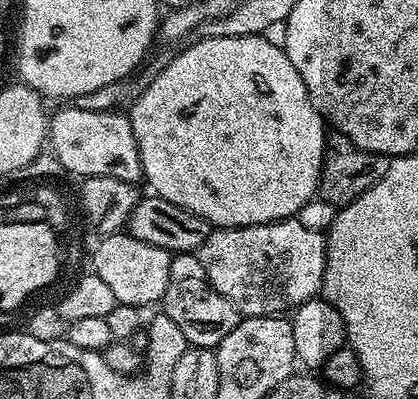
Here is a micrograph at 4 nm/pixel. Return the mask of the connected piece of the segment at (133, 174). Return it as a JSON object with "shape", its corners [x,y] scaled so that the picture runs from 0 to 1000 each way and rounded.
{"shape":[[[175,261],[153,263],[160,266],[153,276],[141,276],[134,286],[124,283],[117,296],[117,376],[132,383],[132,396],[163,426],[170,436],[189,436],[191,449],[220,446],[222,439],[232,441],[270,441],[280,451],[299,451],[301,456],[330,459],[342,446],[342,424],[337,421],[337,381],[328,371],[328,341],[318,341],[318,311],[311,293],[301,283],[285,286],[275,276],[254,276],[251,281],[203,281],[194,271],[184,271]]]}

